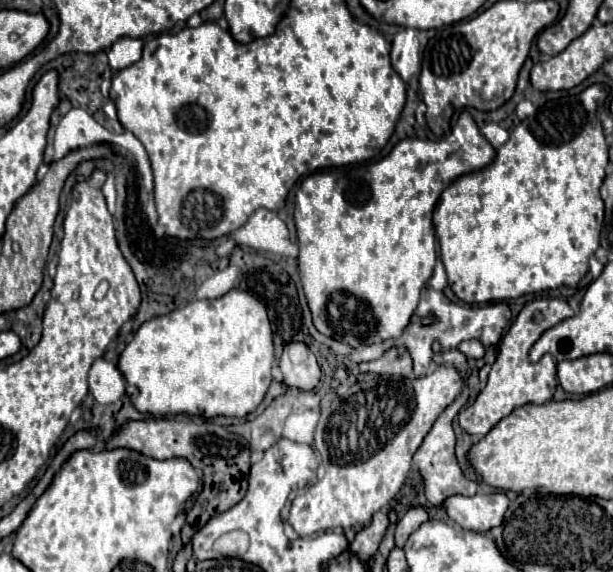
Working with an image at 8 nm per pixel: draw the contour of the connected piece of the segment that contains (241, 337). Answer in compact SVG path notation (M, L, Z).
M231 290L217 300L195 300L183 310L147 320L119 356L117 368L127 382L127 396L143 414L153 416L247 416L263 400L271 384L273 336L265 306L243 290Z

